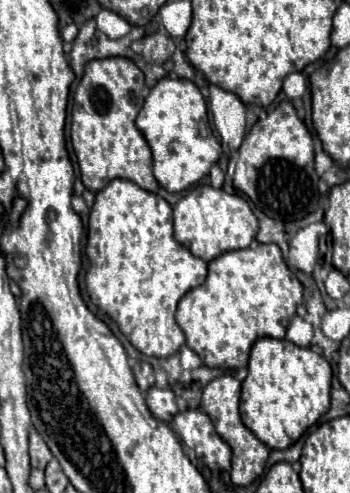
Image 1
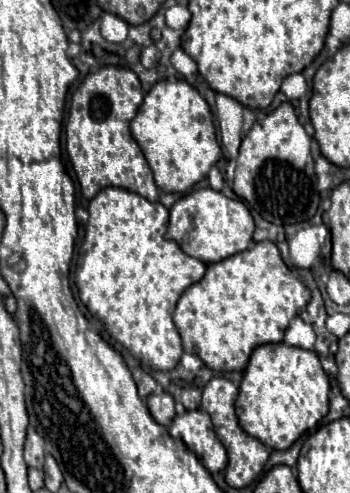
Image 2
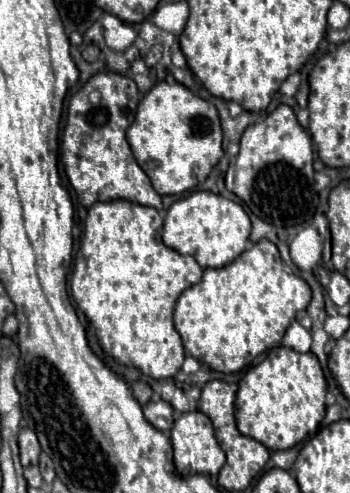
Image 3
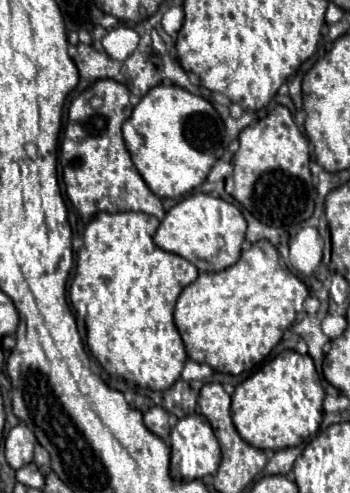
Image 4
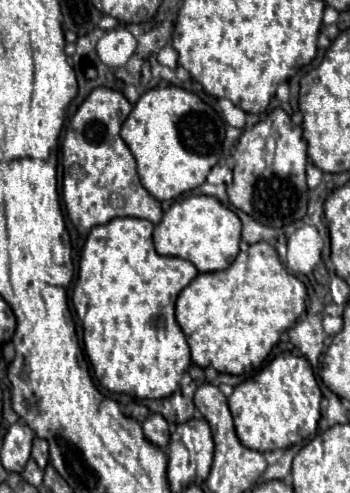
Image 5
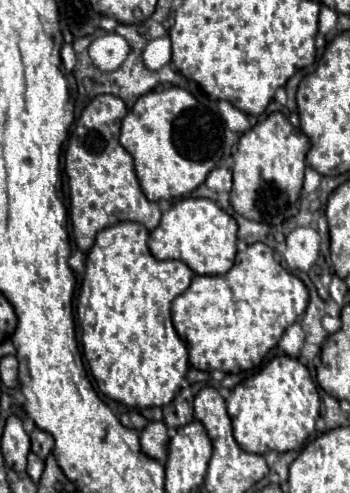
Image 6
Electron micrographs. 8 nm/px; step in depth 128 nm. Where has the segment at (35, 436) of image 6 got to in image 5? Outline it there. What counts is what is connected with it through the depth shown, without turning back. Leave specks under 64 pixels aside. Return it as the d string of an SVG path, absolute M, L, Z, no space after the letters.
M34 438L34 448L32 448L32 458L38 462L38 466L44 470L48 464L48 442L42 438Z

